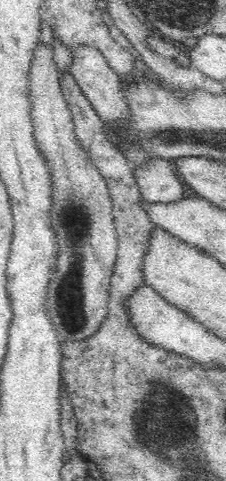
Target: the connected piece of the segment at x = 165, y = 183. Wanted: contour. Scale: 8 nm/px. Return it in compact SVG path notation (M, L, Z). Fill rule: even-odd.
M153 158L146 165L133 168L143 201L148 203L170 203L180 201L186 189L172 170L172 161Z

